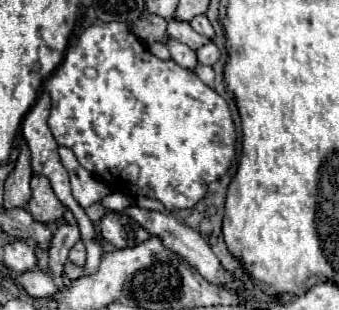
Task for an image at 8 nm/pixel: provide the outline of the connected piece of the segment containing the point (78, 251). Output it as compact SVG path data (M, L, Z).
M77 241L77 243L71 247L69 261L75 263L75 265L85 265L85 245L83 245L83 241Z

